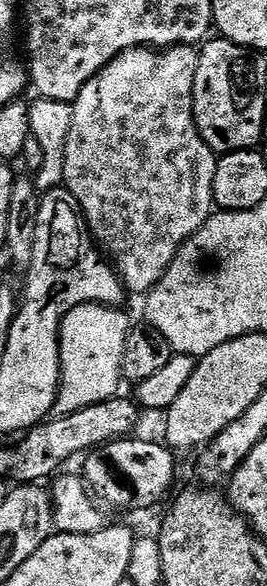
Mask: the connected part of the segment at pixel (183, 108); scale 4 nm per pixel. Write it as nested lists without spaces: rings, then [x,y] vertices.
[[[171,45],[160,51],[152,47],[129,49],[126,53],[120,53],[107,68],[96,73],[71,103],[73,114],[71,115],[71,131],[67,135],[65,148],[64,184],[69,185],[68,196],[73,198],[92,240],[103,250],[104,256],[116,269],[122,286],[130,294],[148,295],[152,289],[155,289],[161,282],[162,275],[168,271],[173,260],[177,258],[177,252],[180,251],[181,246],[186,244],[190,237],[194,237],[215,212],[213,184],[219,157],[214,153],[213,148],[201,138],[193,118],[193,84],[197,70],[197,54],[198,50],[192,45]]]

